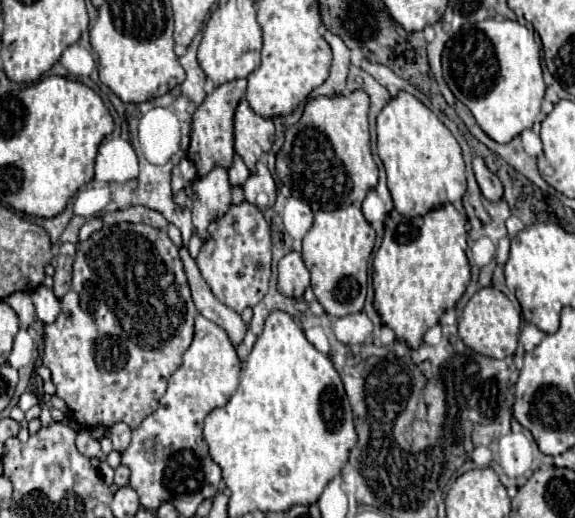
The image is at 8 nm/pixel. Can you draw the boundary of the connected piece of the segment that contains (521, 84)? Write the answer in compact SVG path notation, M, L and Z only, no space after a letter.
M482 20L476 24L462 26L456 32L442 52L442 70L444 80L456 100L466 104L474 114L478 126L498 144L506 144L516 138L522 130L532 128L536 116L540 114L540 104L544 100L546 84L542 80L542 66L540 66L540 46L536 44L534 31L528 30L516 20Z

